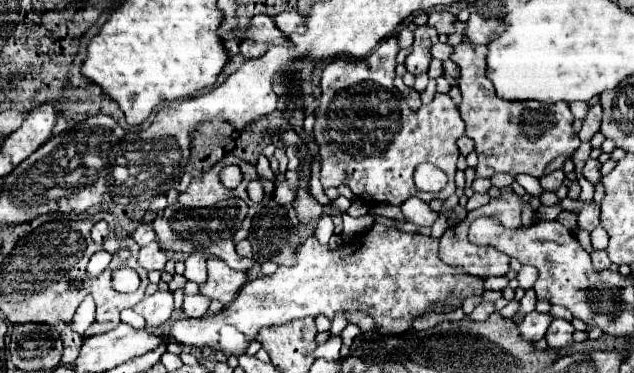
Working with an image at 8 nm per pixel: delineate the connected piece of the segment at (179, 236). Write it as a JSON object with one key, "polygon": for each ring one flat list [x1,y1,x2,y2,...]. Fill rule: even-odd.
{"polygon":[[226,198,222,202,218,202,212,208,184,208,178,202,170,204,162,216,158,216,152,226,154,232,158,236,158,244,162,250,174,250,174,252,186,252,186,254,194,254,194,252,206,252,208,256,216,256,222,258,230,268,234,270,250,270,252,266,260,264,254,258,242,258,236,254,234,250,234,242,232,242,232,222,240,222,244,220,248,212,248,204,242,198]]}

